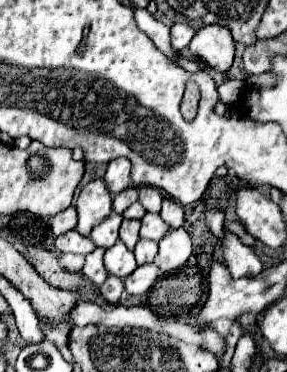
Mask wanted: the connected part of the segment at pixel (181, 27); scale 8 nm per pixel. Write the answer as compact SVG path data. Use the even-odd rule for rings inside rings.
M175 23L171 25L171 45L175 51L185 51L185 47L189 45L189 41L193 39L195 29L189 27L187 23Z

